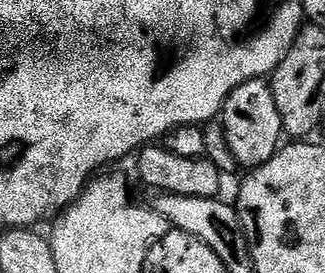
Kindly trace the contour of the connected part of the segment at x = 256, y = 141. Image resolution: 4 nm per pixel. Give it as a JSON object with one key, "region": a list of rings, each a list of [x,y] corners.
{"region":[[[250,79],[237,87],[226,99],[222,110],[222,124],[232,157],[237,166],[244,168],[245,165],[245,170],[248,171],[259,169],[267,163],[276,154],[276,150],[281,148],[280,137],[285,136],[282,119],[278,115],[278,103],[274,103],[272,87],[267,80]]]}

